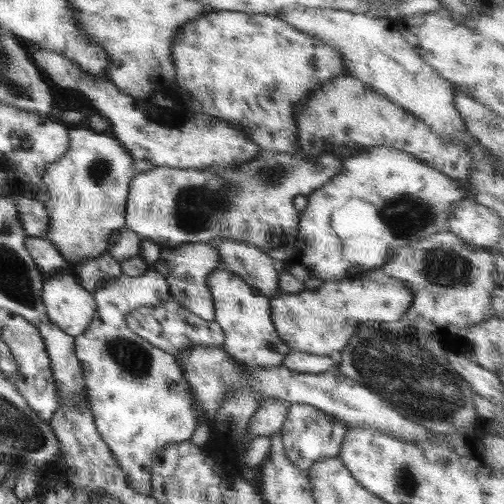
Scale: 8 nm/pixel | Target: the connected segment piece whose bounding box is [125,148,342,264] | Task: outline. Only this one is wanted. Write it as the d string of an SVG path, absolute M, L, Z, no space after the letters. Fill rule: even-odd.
M264 148L262 154L256 156L254 160L240 164L236 168L226 168L222 172L214 168L198 170L170 168L170 166L156 167L145 173L138 173L132 178L125 212L125 228L163 248L172 248L185 243L207 242L214 242L216 246L216 238L228 236L228 239L252 243L280 264L287 259L288 254L292 254L294 248L292 242L299 234L300 216L294 208L294 197L298 194L310 196L326 181L331 180L332 175L336 175L340 167L342 160L328 151L316 156L316 161L308 162L300 153L286 154L268 148Z

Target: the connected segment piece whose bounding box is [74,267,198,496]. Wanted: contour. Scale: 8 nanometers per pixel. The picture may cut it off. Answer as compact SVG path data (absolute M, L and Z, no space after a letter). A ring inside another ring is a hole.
M150 267L142 276L131 277L120 275L113 278L100 290L93 293L96 301L96 314L87 329L75 337L74 352L80 361L85 394L88 396L88 406L92 413L96 429L103 442L112 452L117 464L128 474L128 485L139 494L151 495L150 468L151 459L156 450L172 443L188 441L197 428L196 409L192 403L193 392L184 378L183 370L174 355L156 348L148 340L134 334L126 326L126 315L132 309L159 305L171 298L169 284L162 274Z

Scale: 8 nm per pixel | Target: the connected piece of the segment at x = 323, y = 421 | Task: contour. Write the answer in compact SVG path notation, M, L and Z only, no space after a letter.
M291 403L280 434L288 459L305 472L304 475L310 476L309 469L316 462L332 456L338 457L343 437L348 429L346 422L326 416L324 412L320 412L314 406Z

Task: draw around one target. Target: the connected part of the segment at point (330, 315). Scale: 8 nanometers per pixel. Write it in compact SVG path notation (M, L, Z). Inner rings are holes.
M381 268L365 271L358 280L325 280L318 289L306 288L295 293L279 293L270 301L271 319L280 339L293 351L317 355L335 355L350 340L360 322L396 322L408 312L414 302L414 291L402 279L390 276Z

